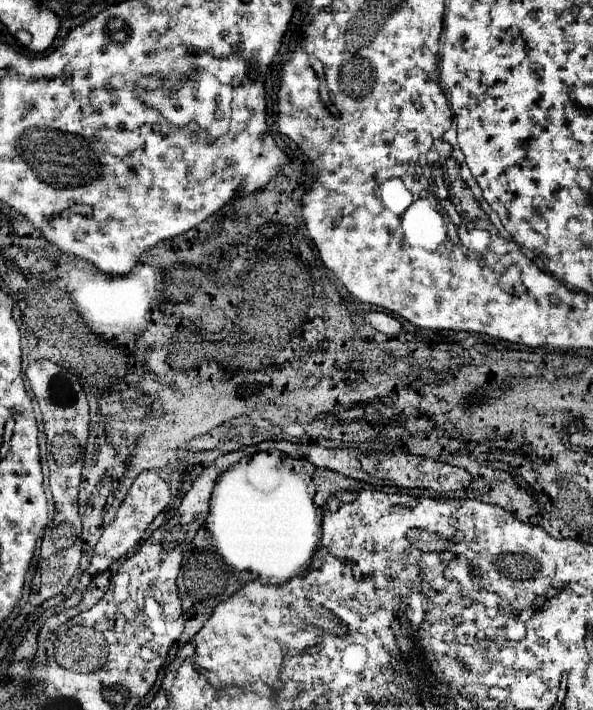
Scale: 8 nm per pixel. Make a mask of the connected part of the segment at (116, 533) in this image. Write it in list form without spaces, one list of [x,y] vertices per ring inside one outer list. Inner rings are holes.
[[[144,471],[140,473],[128,495],[124,497],[114,521],[104,529],[100,541],[96,543],[94,547],[94,555],[92,555],[92,561],[90,561],[90,567],[88,567],[88,573],[90,575],[96,575],[96,573],[102,573],[106,571],[116,559],[124,557],[132,547],[136,547],[144,535],[144,529],[154,521],[154,517],[158,513],[162,513],[166,509],[166,505],[170,503],[170,489],[168,489],[168,483],[156,473],[156,471]]]

